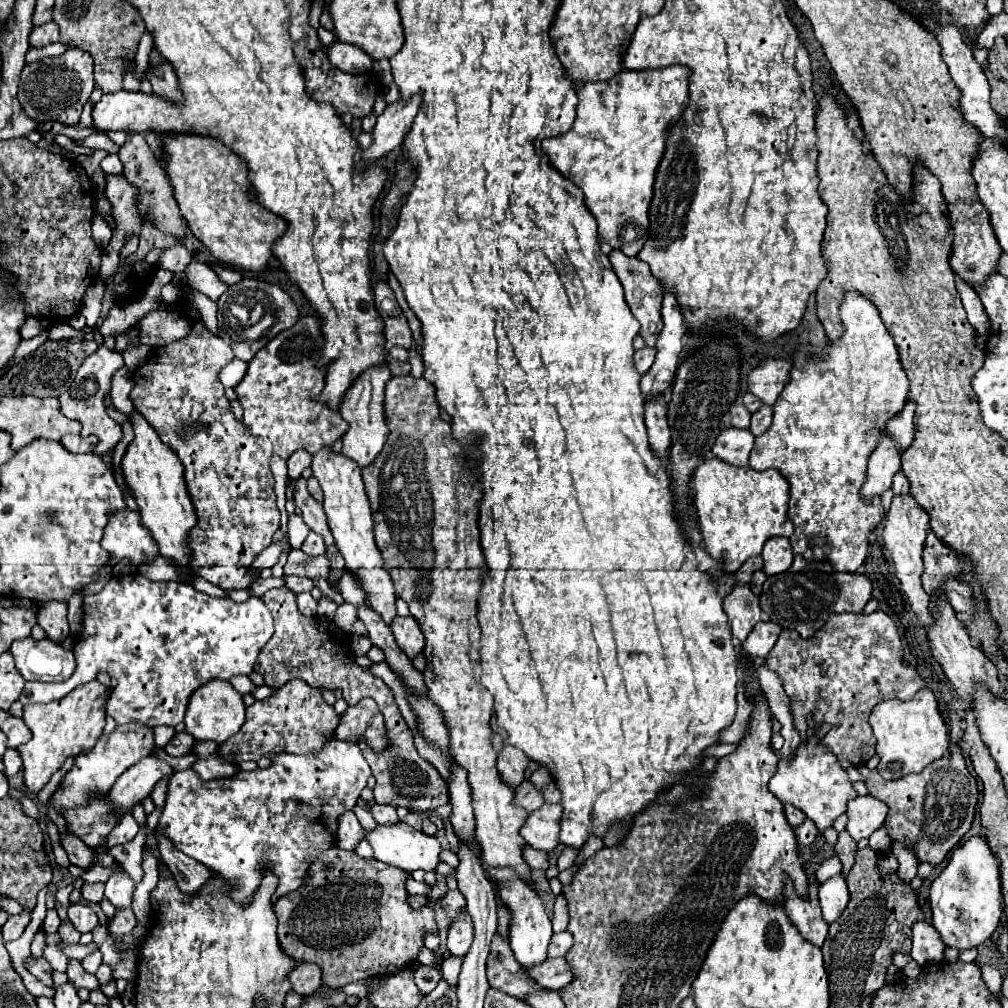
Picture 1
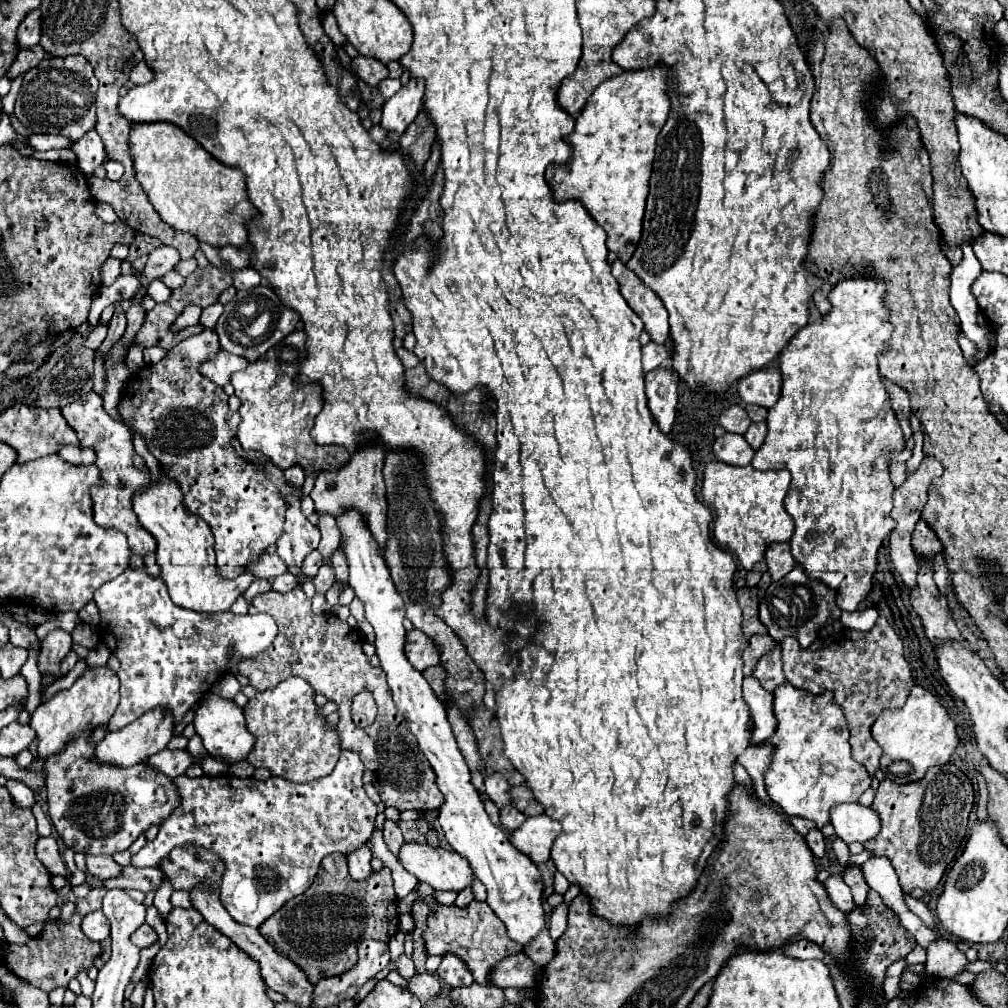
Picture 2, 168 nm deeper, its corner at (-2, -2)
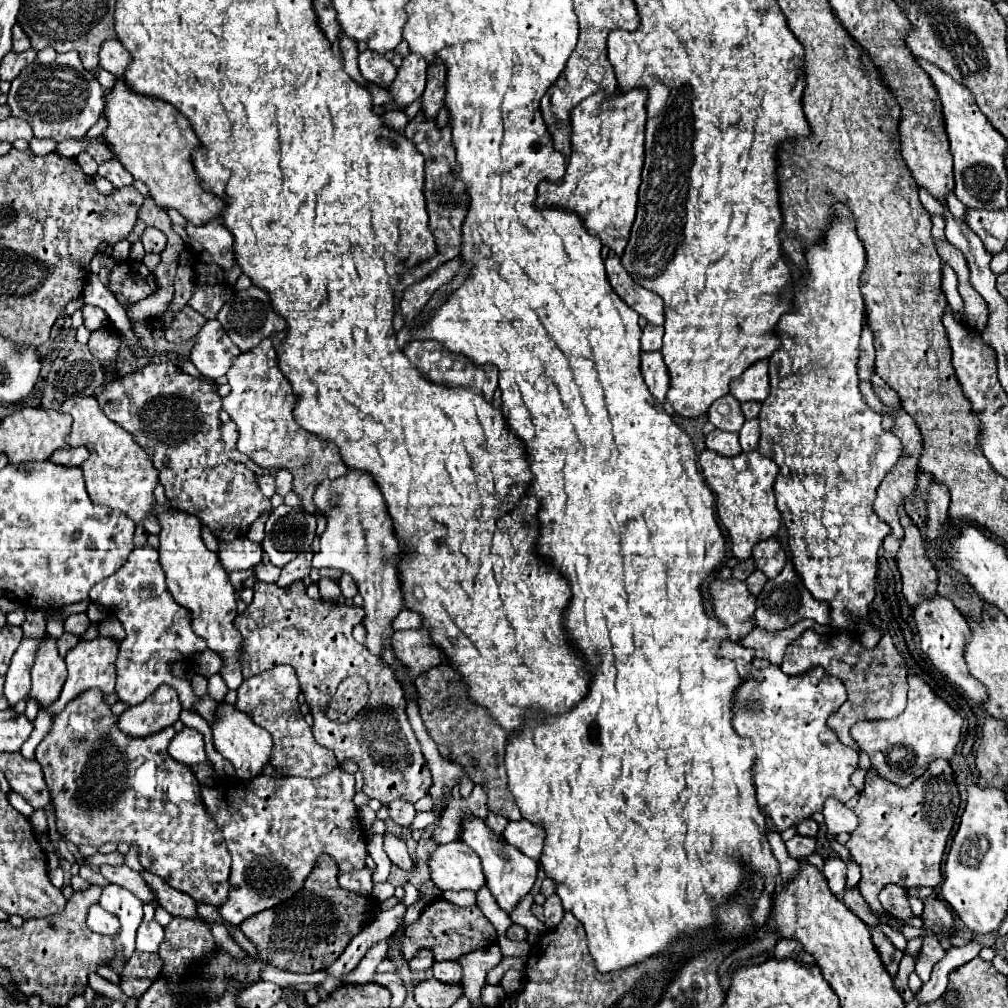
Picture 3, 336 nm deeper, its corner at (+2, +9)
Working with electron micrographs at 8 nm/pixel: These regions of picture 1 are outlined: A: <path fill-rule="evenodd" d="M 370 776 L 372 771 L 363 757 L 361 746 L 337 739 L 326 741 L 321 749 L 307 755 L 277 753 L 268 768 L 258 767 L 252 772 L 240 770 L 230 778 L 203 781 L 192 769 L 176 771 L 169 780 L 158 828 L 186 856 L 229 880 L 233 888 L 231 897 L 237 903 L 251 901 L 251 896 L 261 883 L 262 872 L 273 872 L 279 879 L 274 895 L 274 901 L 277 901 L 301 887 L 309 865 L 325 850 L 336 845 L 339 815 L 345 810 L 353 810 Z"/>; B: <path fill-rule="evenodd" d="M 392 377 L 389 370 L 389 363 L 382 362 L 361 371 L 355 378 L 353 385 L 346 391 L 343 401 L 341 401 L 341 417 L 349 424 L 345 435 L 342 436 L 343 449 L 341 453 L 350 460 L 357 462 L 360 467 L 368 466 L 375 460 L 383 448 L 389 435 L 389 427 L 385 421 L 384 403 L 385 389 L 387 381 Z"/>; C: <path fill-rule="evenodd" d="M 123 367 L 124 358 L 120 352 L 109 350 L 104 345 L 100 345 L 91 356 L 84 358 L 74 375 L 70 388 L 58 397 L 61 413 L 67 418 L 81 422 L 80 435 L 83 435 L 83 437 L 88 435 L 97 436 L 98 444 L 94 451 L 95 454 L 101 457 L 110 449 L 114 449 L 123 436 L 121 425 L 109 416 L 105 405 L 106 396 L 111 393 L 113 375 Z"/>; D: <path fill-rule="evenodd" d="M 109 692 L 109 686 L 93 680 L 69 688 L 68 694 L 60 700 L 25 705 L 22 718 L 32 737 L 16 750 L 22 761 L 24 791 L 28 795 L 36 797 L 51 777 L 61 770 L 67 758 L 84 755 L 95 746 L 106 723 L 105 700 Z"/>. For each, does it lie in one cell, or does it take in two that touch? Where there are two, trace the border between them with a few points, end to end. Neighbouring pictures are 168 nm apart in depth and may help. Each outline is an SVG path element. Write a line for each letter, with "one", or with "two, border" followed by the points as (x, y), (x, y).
A: one
B: one
C: one
D: one

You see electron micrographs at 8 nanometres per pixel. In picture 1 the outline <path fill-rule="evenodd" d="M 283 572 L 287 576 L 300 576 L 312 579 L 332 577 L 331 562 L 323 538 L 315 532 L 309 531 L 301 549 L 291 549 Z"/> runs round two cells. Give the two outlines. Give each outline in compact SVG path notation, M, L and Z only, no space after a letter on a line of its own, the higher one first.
M309 531L301 549L309 556L328 554L323 538L312 531Z
M291 549L283 572L287 576L300 576L312 579L325 579L329 581L332 577L331 562L329 554L309 556L302 549Z

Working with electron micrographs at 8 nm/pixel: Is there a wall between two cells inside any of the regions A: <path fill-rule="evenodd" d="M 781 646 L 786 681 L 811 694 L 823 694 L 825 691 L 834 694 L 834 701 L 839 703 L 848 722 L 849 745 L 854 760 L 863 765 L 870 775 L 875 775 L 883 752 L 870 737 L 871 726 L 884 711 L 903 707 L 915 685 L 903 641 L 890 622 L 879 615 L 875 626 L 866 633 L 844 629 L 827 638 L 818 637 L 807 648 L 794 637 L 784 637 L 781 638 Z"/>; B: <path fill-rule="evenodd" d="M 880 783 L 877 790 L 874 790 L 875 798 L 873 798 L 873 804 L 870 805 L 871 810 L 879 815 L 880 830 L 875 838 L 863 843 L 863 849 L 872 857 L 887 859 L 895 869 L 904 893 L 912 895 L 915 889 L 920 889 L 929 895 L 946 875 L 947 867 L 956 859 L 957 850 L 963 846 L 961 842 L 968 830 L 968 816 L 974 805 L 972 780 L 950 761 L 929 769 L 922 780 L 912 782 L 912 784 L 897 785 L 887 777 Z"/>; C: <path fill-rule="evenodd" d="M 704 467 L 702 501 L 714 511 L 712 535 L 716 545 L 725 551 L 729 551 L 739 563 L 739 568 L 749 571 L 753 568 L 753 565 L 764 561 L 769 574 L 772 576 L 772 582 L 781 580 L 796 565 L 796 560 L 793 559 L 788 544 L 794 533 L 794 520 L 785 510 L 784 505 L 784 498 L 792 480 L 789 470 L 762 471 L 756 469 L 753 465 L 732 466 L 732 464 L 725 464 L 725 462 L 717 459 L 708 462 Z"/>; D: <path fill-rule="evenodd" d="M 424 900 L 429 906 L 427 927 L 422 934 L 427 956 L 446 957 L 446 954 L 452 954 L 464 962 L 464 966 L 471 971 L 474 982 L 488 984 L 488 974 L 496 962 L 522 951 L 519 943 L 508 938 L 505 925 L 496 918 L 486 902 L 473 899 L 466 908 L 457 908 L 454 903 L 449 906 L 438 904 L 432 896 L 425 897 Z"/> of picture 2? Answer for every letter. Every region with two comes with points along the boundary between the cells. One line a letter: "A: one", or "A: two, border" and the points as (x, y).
A: one
B: one
C: two, border (787, 543), (784, 541), (771, 543), (764, 551), (764, 560)
D: one

